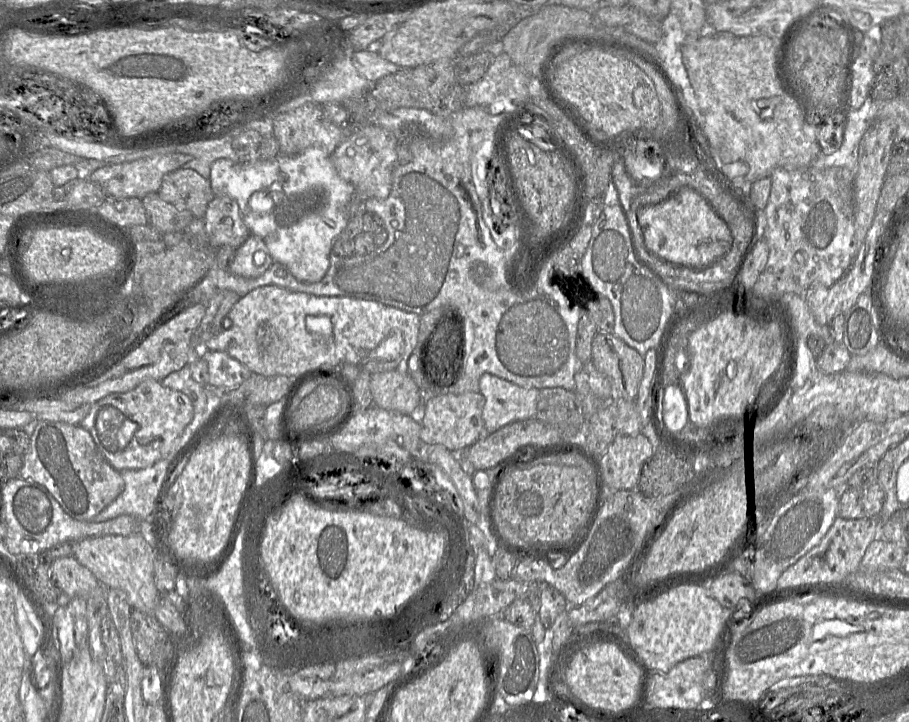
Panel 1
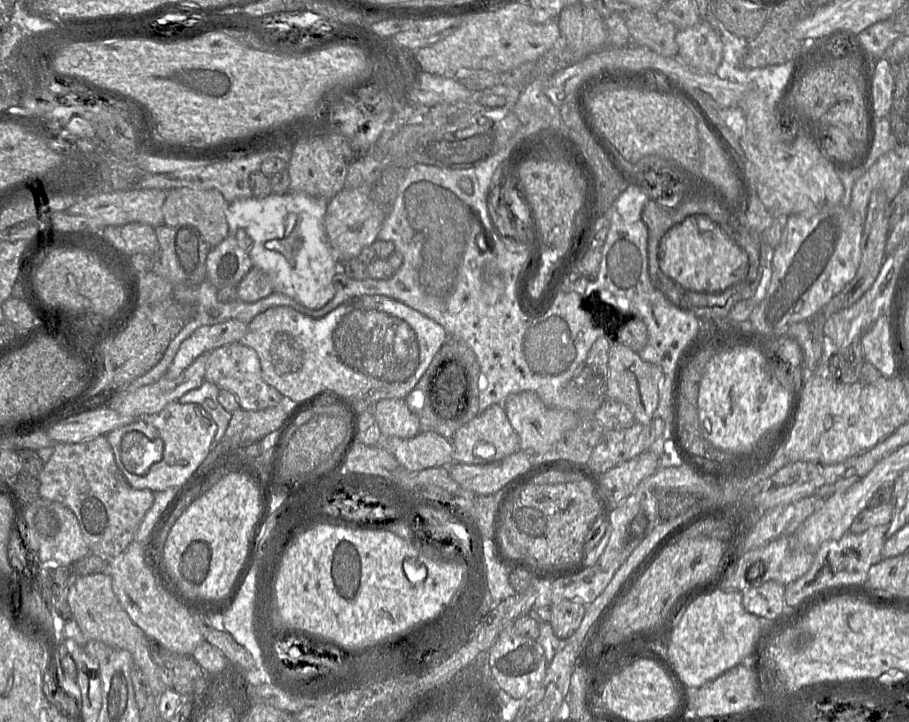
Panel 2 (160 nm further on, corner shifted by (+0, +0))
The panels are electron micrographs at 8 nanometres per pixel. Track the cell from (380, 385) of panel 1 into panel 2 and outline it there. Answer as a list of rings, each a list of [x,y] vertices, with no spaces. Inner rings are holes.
[[[382,399],[374,404],[374,417],[383,437],[409,439],[420,432],[419,417],[407,406],[405,399]]]

